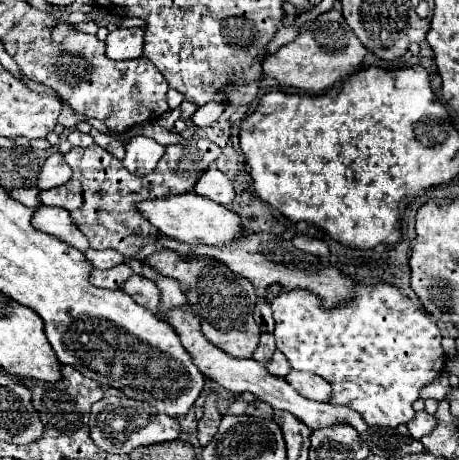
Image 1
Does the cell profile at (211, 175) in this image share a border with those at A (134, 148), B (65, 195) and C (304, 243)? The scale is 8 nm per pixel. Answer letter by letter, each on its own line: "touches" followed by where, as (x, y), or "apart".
A: apart
B: touches (200, 176)
C: apart

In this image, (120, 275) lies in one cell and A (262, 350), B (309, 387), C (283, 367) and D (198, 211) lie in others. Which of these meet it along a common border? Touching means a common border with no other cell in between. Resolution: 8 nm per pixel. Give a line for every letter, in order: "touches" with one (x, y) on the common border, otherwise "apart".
A: apart
B: apart
C: apart
D: apart

